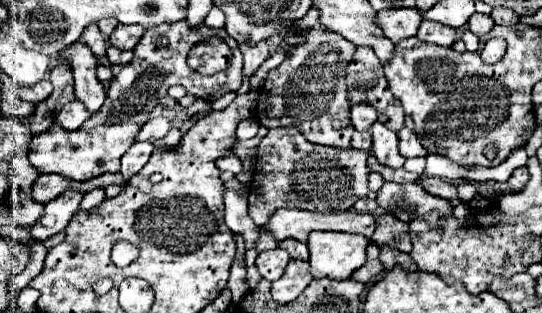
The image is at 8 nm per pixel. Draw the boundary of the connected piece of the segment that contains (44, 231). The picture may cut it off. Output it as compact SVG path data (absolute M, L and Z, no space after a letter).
M66 190L66 192L62 192L58 198L50 200L50 202L46 204L46 212L44 212L44 216L40 218L40 222L32 226L30 236L32 236L34 240L46 240L46 238L50 238L52 234L62 232L62 230L68 226L70 218L76 214L82 196L84 196L84 194L78 192L78 190Z

